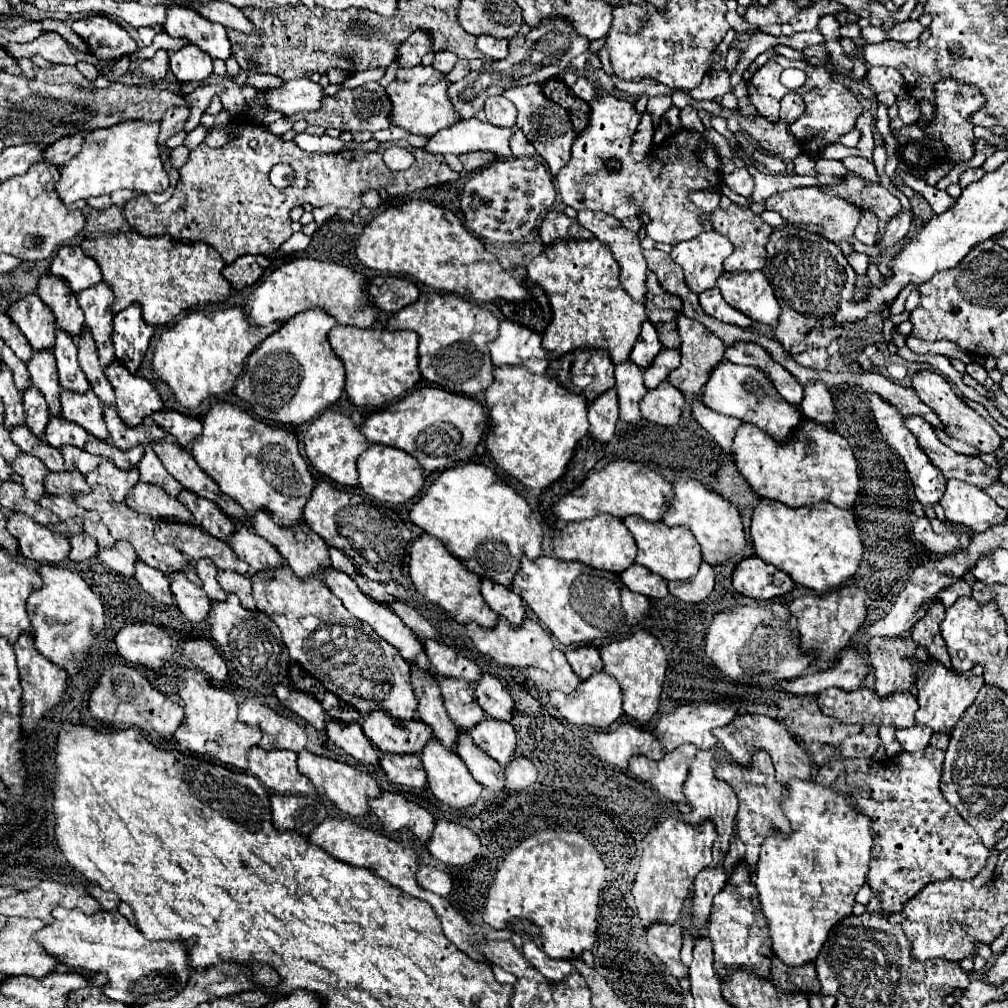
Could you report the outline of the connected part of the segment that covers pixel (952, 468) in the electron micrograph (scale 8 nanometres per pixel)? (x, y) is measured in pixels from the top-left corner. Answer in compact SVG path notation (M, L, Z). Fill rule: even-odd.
M911 415L911 417L905 417L903 423L915 435L915 439L919 441L919 447L927 453L931 463L943 473L945 479L961 479L971 485L977 485L979 489L985 489L991 483L999 481L999 469L989 467L977 457L959 455L949 447L945 447L923 417Z

